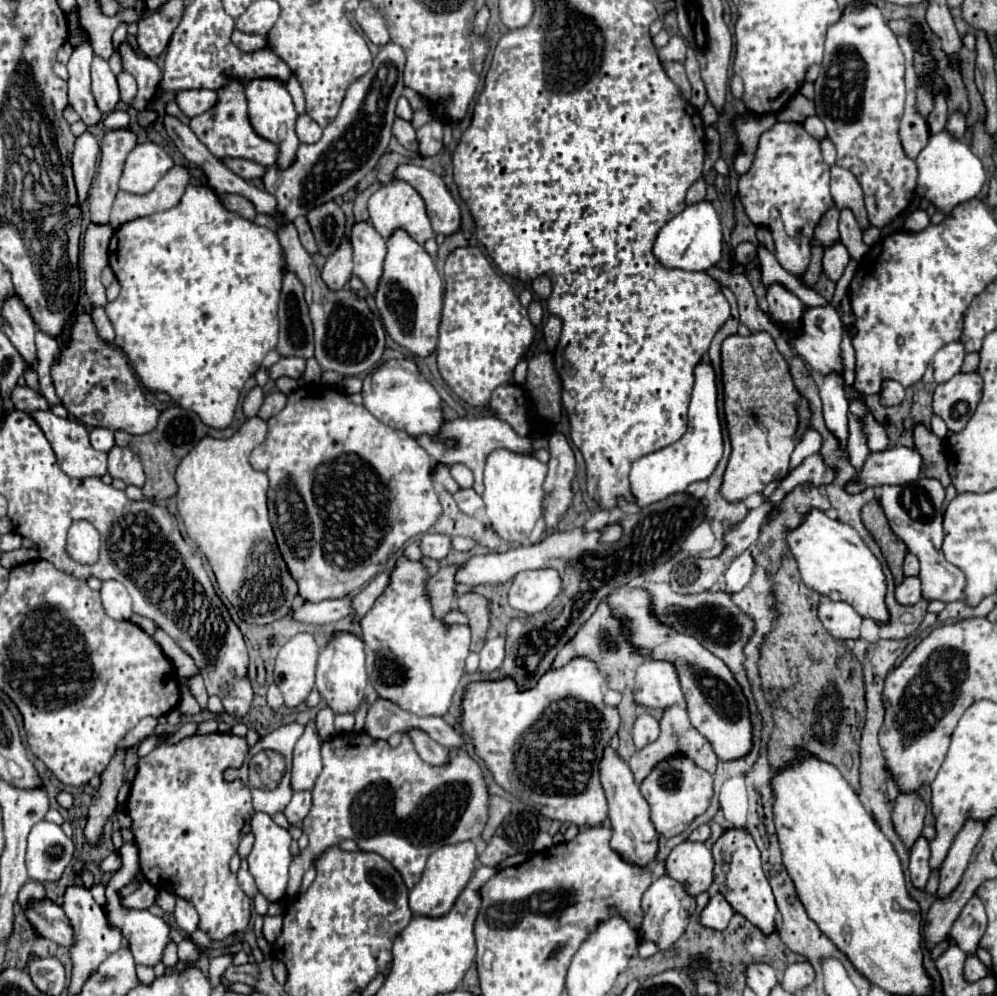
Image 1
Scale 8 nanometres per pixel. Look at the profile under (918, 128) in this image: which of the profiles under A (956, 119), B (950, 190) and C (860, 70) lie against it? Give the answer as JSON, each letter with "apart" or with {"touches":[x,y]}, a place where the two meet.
{"A":"apart","B":{"touches":[923,148]},"C":{"touches":[905,101]}}

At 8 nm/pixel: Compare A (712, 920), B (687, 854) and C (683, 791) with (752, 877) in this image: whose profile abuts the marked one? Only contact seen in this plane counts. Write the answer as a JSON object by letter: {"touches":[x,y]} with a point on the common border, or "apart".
{"A":{"touches":[727,901]},"B":{"touches":[713,866]},"C":"apart"}

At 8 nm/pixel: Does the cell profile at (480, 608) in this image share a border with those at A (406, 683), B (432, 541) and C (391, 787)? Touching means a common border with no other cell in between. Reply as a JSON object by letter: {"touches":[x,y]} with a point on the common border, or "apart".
{"A":{"touches":[470,636]},"B":"apart","C":"apart"}

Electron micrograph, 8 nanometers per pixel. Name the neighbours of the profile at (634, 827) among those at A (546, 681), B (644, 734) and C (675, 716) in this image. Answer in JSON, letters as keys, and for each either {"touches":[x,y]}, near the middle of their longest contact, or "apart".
{"A":{"touches":[602,785]},"B":"apart","C":{"touches":[631,771]}}

